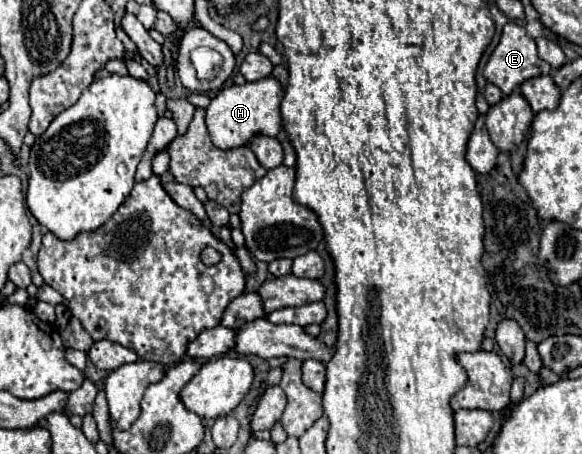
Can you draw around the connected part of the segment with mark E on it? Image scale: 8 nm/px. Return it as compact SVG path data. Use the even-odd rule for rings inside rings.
M508 22L502 30L502 38L498 42L498 46L494 48L490 60L486 62L484 66L484 78L498 86L506 96L512 94L524 80L528 78L536 78L536 76L544 76L544 74L550 74L550 66L538 56L536 52L536 42L534 38L530 38L526 34L526 28L524 26L518 26L516 22Z

